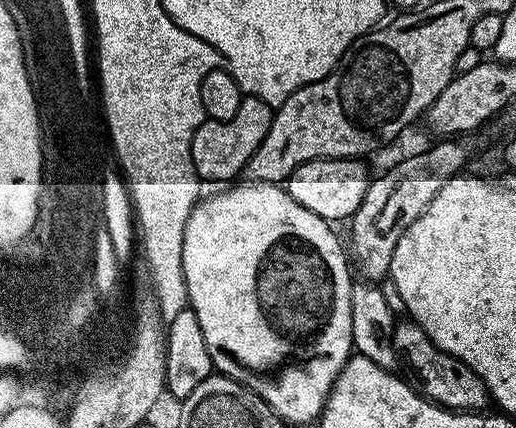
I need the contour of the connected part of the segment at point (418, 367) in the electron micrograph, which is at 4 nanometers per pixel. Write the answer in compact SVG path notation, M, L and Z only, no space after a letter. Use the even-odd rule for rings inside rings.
M398 322L394 329L393 345L399 353L400 366L409 370L408 378L415 384L416 390L431 402L451 411L484 412L488 408L485 406L490 406L489 387L483 377L479 377L471 365L463 365L463 361L451 357L451 353L439 349L427 337L427 333L423 333L418 323Z

